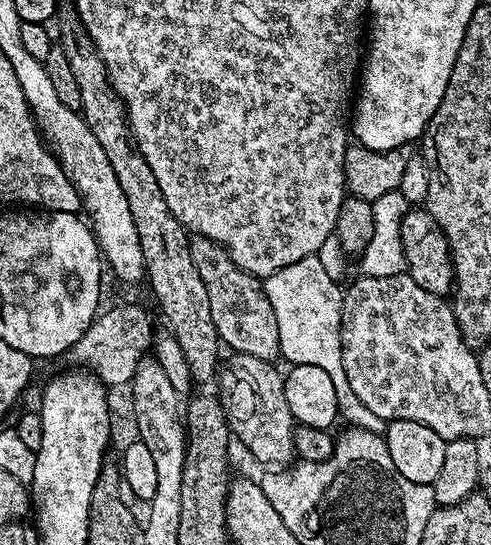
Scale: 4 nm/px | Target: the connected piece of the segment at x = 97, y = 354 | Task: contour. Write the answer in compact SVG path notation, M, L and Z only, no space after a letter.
M121 306L118 310L98 313L87 332L73 345L72 357L82 358L88 369L105 384L106 387L128 387L133 380L133 374L142 358L146 357L145 350L154 345L153 322L149 314L141 306Z

